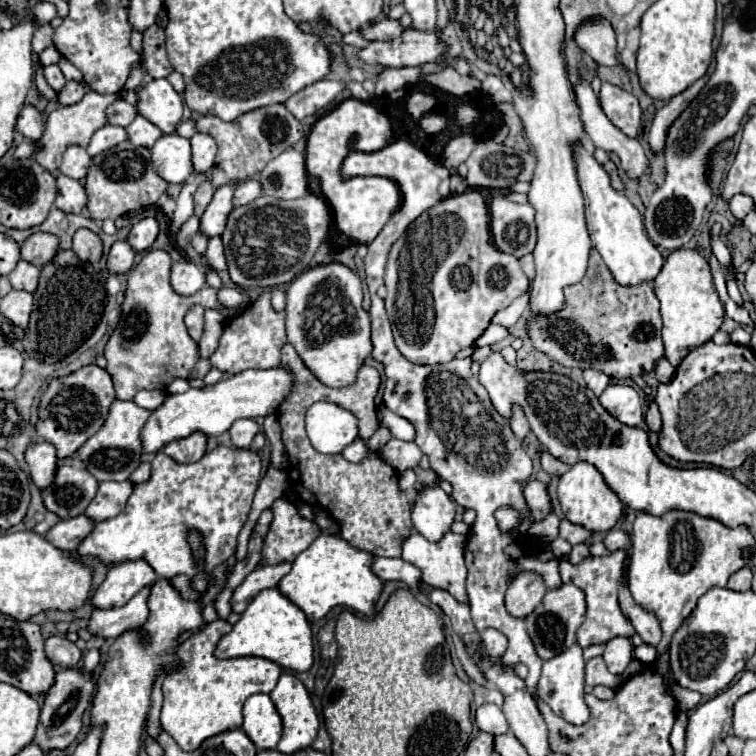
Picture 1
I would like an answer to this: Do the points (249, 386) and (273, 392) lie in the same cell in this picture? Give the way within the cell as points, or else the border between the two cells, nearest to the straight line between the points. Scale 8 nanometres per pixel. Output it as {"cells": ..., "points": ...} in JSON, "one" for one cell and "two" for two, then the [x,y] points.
{"cells":"one","points":[[261,392]]}

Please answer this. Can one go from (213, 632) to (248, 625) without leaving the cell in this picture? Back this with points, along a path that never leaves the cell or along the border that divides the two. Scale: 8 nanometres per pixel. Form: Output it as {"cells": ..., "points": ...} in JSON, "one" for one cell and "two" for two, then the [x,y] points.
{"cells":"two","points":[[233,623],[232,631],[220,639],[215,650],[216,657],[231,659],[254,656],[270,659]]}

